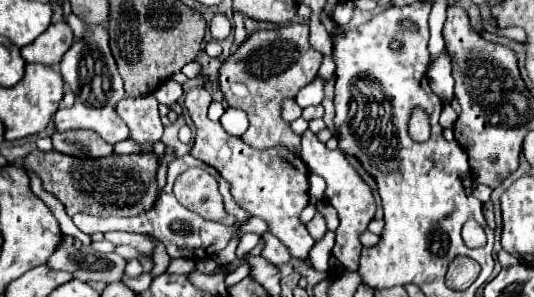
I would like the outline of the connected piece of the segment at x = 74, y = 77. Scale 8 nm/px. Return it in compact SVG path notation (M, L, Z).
M87 23L87 31L81 39L75 39L69 51L63 55L61 63L61 77L69 85L69 89L75 93L75 105L71 111L55 113L53 123L55 131L69 131L69 129L93 129L99 133L107 143L117 143L129 137L129 129L115 113L115 103L123 99L123 79L117 71L115 59L109 49L109 33L107 23L91 25Z

